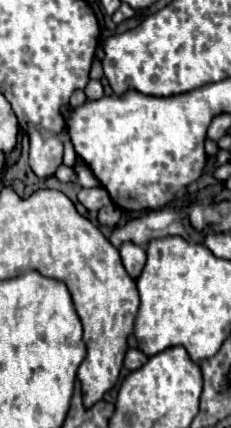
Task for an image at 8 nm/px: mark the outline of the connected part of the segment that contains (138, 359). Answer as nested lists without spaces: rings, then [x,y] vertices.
[[[128,349],[126,357],[124,357],[124,367],[130,369],[130,371],[134,371],[134,369],[142,367],[146,361],[148,361],[148,357],[146,357],[142,351],[138,351],[138,349]]]

